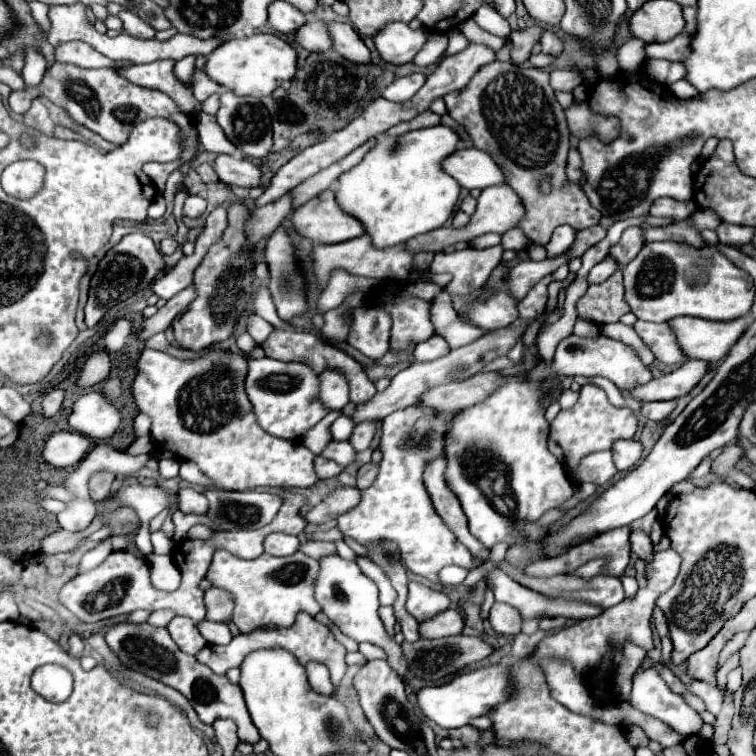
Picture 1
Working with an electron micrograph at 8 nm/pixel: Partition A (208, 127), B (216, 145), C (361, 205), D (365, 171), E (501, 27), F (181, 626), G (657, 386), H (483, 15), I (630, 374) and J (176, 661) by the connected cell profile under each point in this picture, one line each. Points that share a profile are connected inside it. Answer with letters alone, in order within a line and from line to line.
A B
C D
E H
F
G
I
J

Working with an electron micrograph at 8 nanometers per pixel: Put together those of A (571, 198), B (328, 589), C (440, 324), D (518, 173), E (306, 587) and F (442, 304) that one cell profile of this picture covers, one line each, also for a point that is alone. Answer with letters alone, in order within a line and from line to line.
A D
B
C F
E

